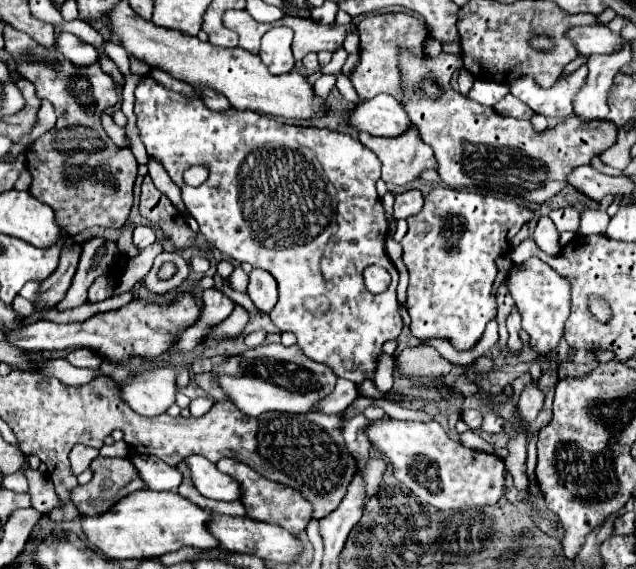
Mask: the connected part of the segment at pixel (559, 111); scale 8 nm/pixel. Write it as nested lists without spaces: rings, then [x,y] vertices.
[[[580,66],[576,72],[560,78],[552,88],[538,86],[532,76],[520,76],[510,82],[510,94],[526,102],[536,114],[566,118],[572,110],[572,98],[586,80],[586,66]]]

